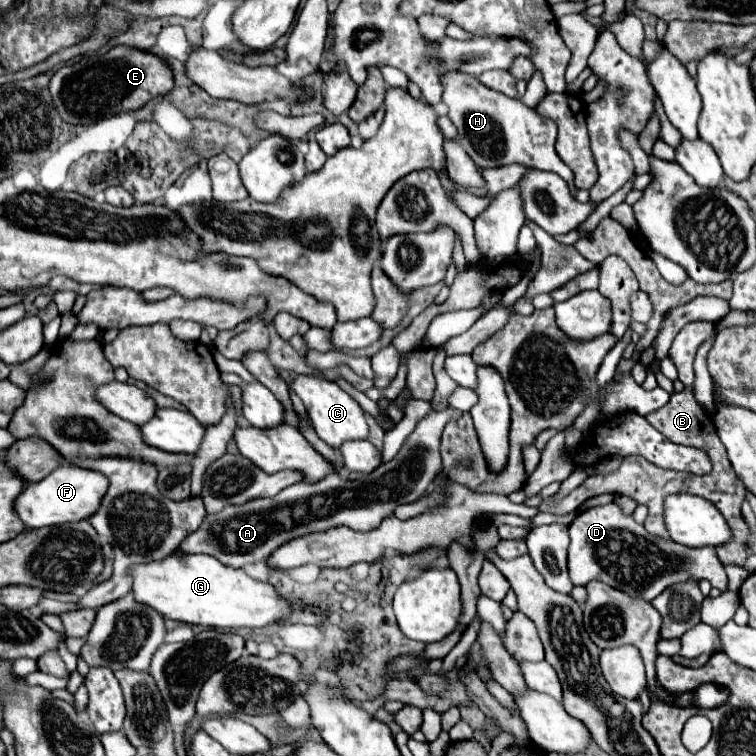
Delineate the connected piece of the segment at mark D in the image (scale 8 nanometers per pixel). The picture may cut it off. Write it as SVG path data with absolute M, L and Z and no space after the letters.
M615 503L593 507L575 517L569 525L569 575L573 585L587 585L589 581L601 581L615 589L621 589L629 597L653 601L667 587L685 581L707 579L713 587L725 591L719 585L719 557L713 547L689 549L675 541L653 537L643 525L635 523L631 515L625 515Z

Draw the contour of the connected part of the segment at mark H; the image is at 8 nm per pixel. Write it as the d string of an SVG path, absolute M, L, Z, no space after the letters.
M457 71L445 75L443 103L449 107L449 119L457 127L459 145L473 159L479 171L519 163L527 169L557 173L569 183L573 193L577 191L573 185L571 169L555 153L553 145L557 137L557 125L551 119L539 117L519 99L511 99L493 89L485 89L485 85L481 85L475 77L465 77L465 73Z

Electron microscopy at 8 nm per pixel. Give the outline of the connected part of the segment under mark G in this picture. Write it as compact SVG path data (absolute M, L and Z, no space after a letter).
M175 551L161 561L137 563L129 569L133 577L133 599L149 605L165 619L203 627L265 627L291 615L291 607L279 593L263 581L249 577L243 569L233 569L209 555L189 555Z

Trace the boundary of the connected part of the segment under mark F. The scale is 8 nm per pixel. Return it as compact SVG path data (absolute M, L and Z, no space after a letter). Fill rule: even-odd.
M61 465L55 471L51 471L45 479L25 485L25 489L15 499L13 507L17 517L23 521L25 529L41 529L49 525L83 521L97 511L97 505L101 503L101 497L105 495L107 487L109 481L105 481L105 477L101 477L101 473L97 471L89 471L73 465Z

